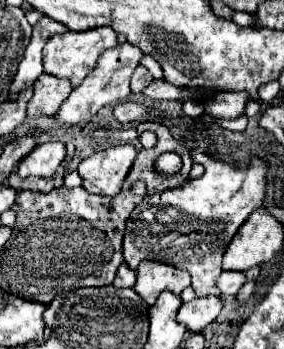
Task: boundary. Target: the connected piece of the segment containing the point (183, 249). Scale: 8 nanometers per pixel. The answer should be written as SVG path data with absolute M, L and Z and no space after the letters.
M199 149L191 150L190 155L194 163L206 166L204 176L180 188L146 196L132 210L124 236L124 262L132 270L142 260L172 264L190 272L196 296L220 296L216 278L222 272L222 256L250 212L260 208L266 198L268 162L252 158L246 168L240 168L234 162L212 160Z

